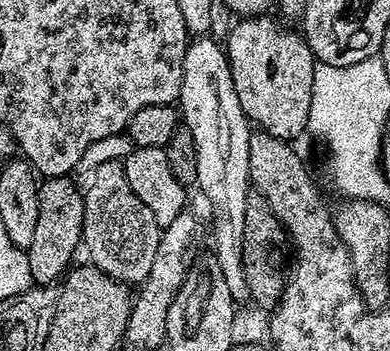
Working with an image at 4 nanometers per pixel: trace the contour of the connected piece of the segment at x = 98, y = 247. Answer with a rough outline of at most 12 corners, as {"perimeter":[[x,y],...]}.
{"perimeter":[[122,162],[86,181],[81,246],[141,284],[161,233]]}

